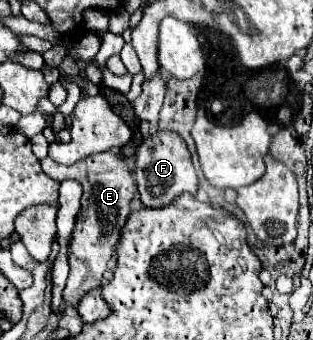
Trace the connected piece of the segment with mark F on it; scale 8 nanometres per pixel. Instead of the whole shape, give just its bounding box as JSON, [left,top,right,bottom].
[136,128,198,208]

